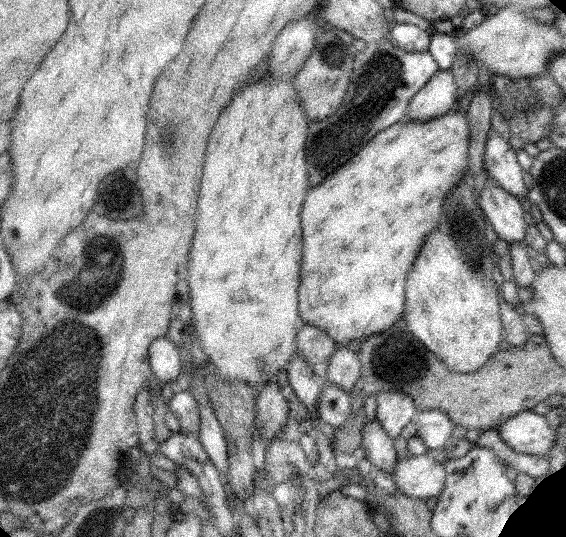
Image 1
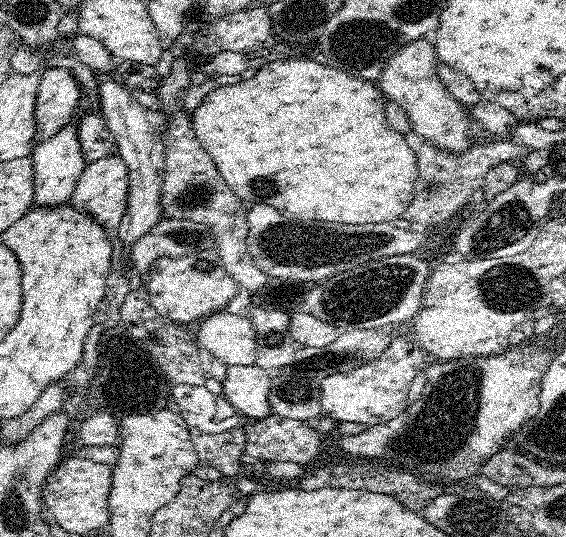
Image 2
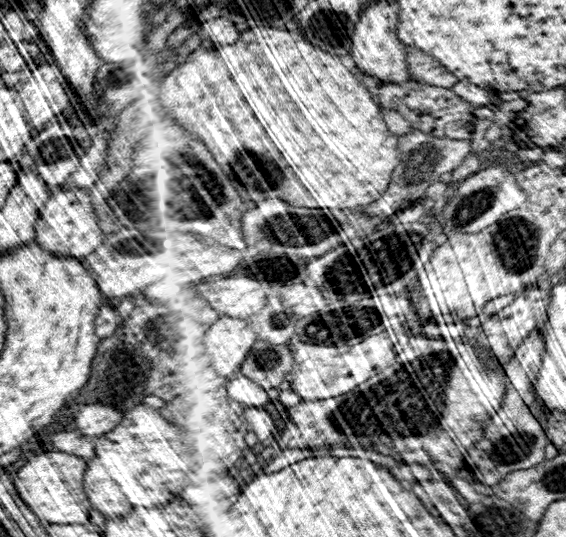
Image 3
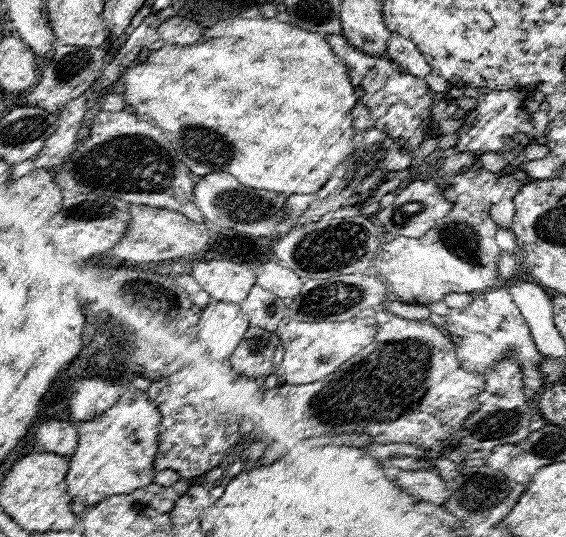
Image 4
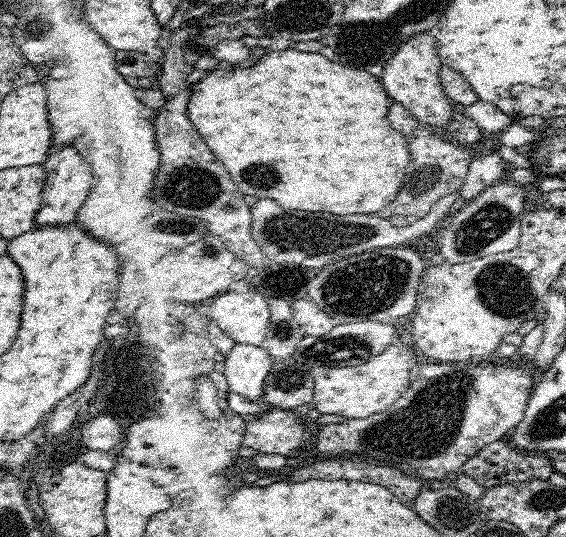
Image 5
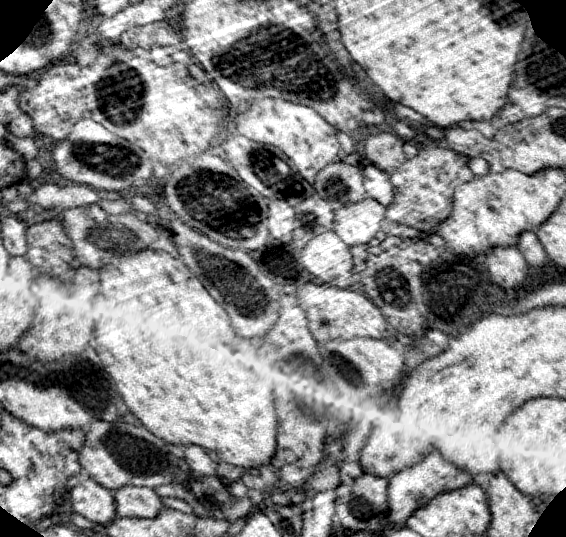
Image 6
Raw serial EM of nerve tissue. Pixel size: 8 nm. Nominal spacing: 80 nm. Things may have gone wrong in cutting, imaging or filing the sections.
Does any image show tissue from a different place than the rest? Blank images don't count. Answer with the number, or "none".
1

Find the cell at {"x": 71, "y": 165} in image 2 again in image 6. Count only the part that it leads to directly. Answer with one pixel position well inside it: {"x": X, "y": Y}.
{"x": 409, "y": 489}

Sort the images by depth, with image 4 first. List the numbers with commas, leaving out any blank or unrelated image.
4, 3, 6, 5, 2

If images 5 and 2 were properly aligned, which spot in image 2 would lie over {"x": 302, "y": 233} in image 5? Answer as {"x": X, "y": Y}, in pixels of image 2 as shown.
{"x": 302, "y": 243}

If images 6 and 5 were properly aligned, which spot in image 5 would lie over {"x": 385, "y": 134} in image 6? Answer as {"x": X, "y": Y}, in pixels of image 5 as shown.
{"x": 284, "y": 448}

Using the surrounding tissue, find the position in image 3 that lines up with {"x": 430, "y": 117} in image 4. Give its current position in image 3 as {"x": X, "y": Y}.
{"x": 473, "y": 121}

